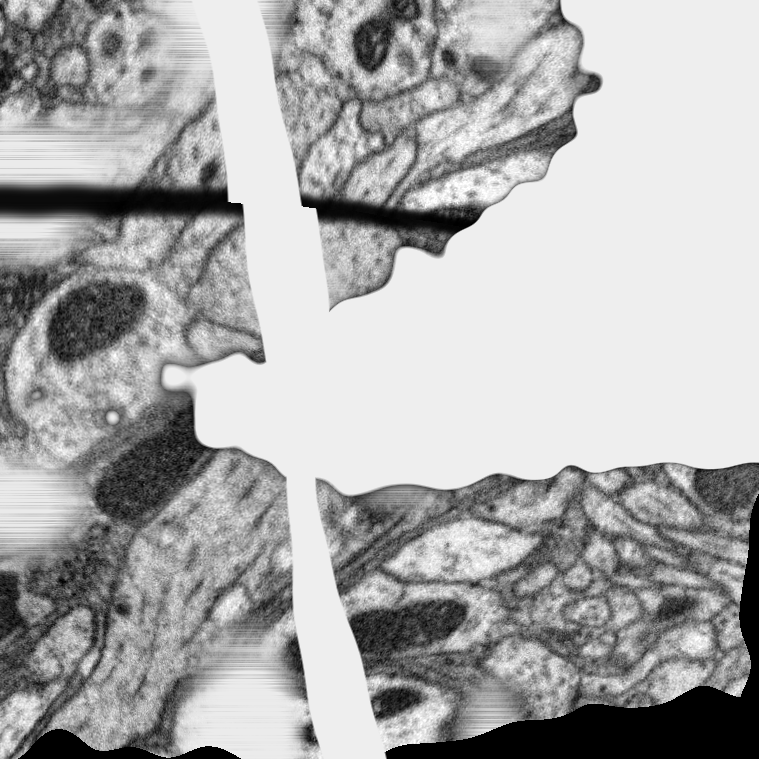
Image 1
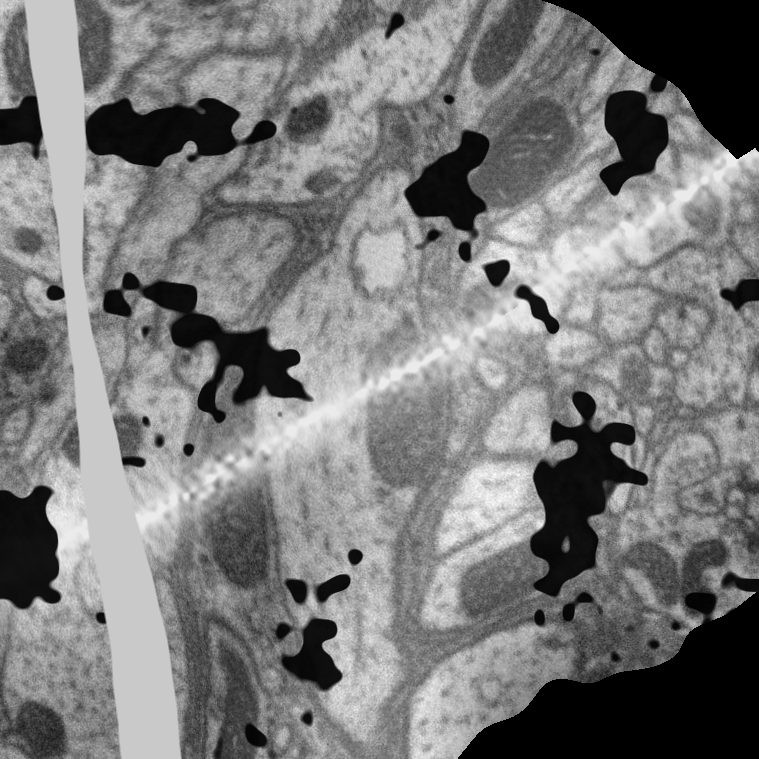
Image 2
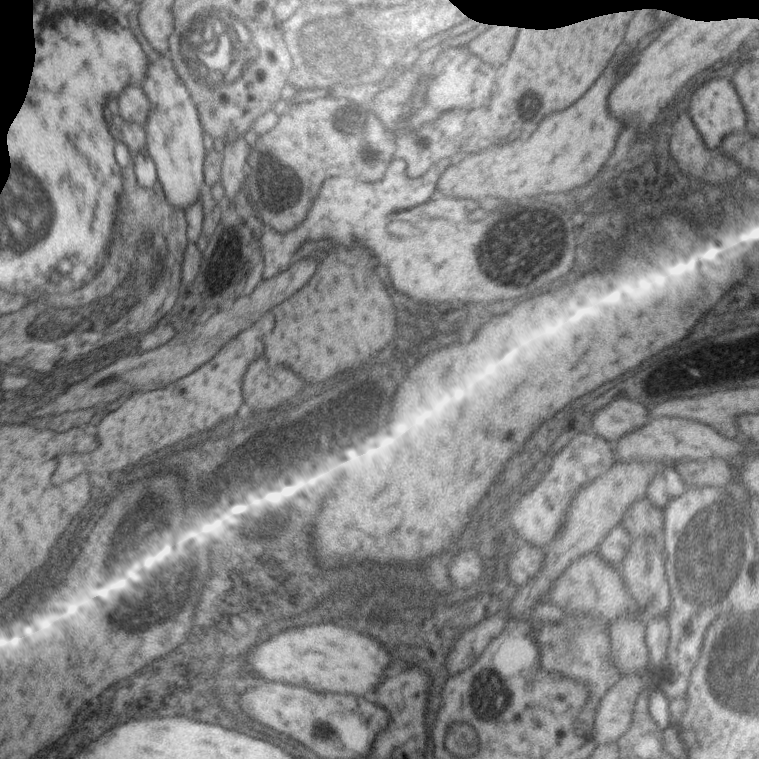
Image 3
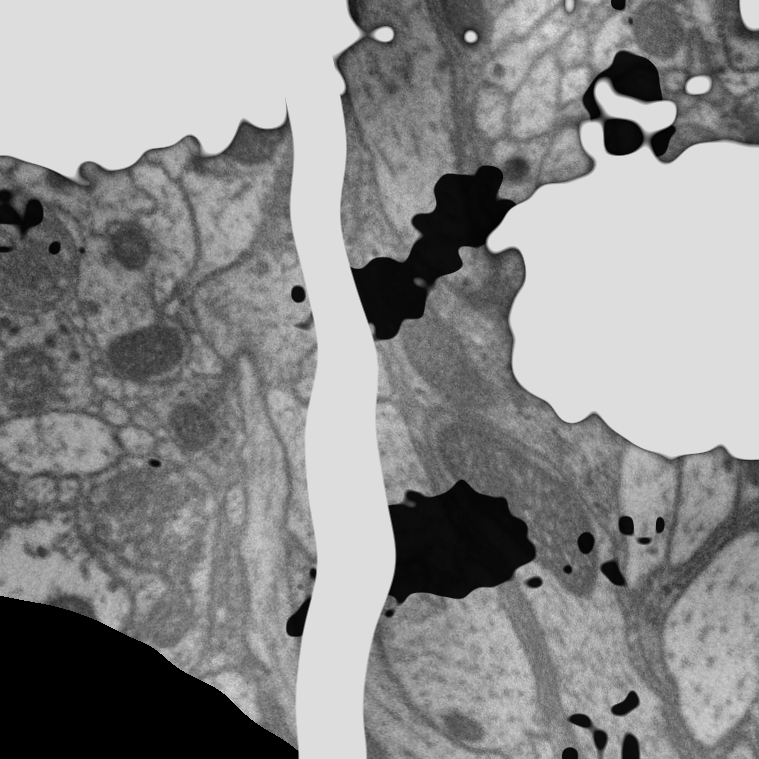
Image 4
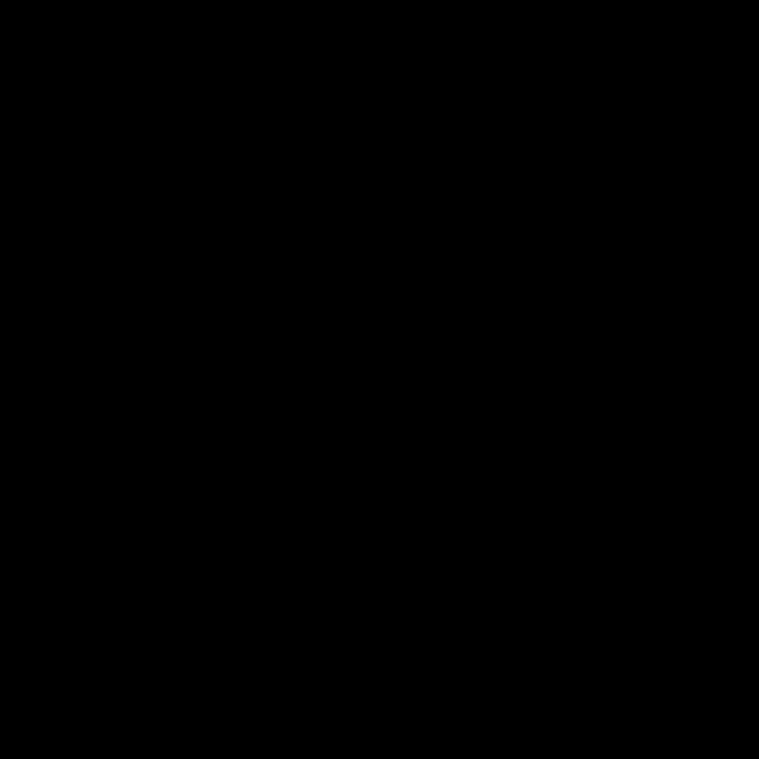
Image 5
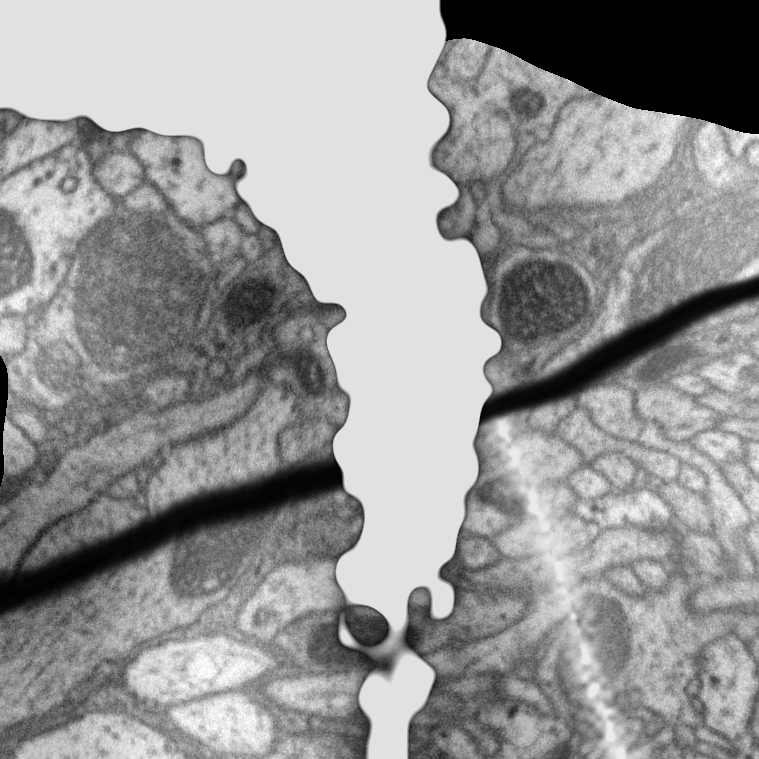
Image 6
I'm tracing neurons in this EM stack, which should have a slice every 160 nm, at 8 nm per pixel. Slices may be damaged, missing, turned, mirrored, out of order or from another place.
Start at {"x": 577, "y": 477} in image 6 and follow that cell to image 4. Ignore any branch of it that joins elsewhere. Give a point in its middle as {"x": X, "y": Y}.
{"x": 575, "y": 83}

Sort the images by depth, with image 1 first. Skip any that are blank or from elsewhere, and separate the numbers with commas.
1, 2, 3, 4, 6

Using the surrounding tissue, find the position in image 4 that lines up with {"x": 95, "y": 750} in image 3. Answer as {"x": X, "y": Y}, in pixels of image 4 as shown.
{"x": 688, "y": 665}

